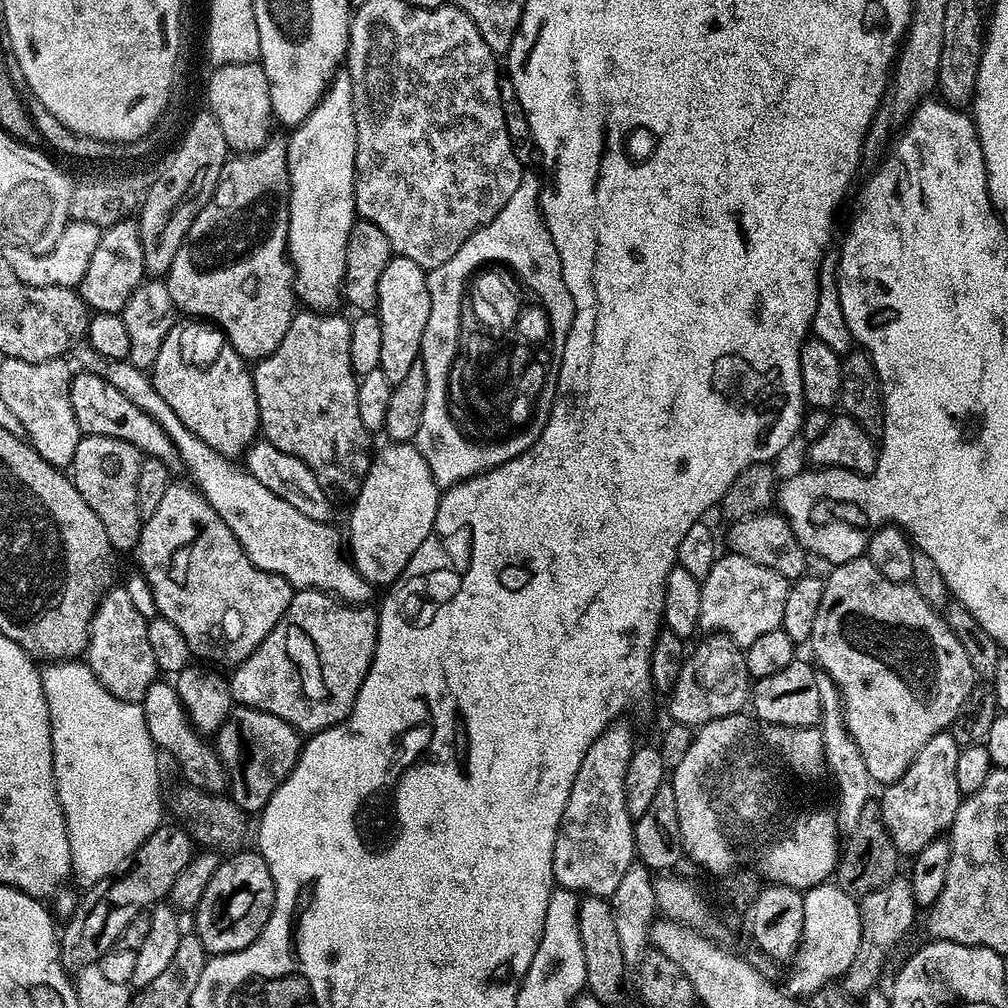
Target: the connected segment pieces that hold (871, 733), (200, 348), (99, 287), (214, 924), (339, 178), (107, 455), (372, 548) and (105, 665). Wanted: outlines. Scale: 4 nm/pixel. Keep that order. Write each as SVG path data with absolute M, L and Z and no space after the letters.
M867 558L837 563L833 568L824 580L822 606L818 606L818 618L814 618L811 659L840 692L848 733L862 752L862 762L866 762L870 778L877 785L887 786L906 774L918 750L922 750L934 734L951 729L958 710L962 710L962 702L966 702L978 677L968 663L943 664L932 653L960 654L962 642L954 638L943 615L914 590L911 582L890 582L890 578L881 574L878 566Z
M178 322L170 330L170 334L166 334L166 338L162 342L162 350L158 350L158 358L154 362L154 366L150 370L152 385L158 390L158 394L162 394L162 398L166 401L166 406L170 406L174 410L174 414L178 414L178 418L182 418L182 422L194 434L198 434L198 438L202 438L202 442L206 442L206 446L214 446L214 450L218 450L218 454L229 458L243 457L248 449L252 447L260 432L260 415L258 414L258 398L254 394L254 382L249 365L244 357L237 354L234 346L228 341L227 336L220 331L219 328L208 322Z
M129 218L101 231L100 241L90 258L90 266L86 266L86 274L78 285L78 291L93 313L123 313L126 302L130 302L134 290L145 279L140 226L135 219Z
M233 851L229 860L221 859L194 913L194 933L212 956L224 956L250 946L262 929L268 926L272 907L276 904L276 887L270 866L266 866L259 851L244 851Z
M347 71L333 75L324 97L306 119L291 129L288 142L290 174L290 218L288 219L288 255L294 269L294 287L299 303L313 312L335 313L342 304L346 242L358 219L356 210L356 123L354 122L354 90Z
M81 435L70 465L73 486L82 498L86 498L86 506L98 514L98 522L102 522L106 538L110 538L117 553L131 553L140 541L142 517L138 514L138 470L141 459L141 452L130 442L109 436Z
M387 443L373 457L370 470L354 498L353 508L348 524L348 553L355 568L359 570L365 581L373 586L385 587L395 583L398 576L404 572L414 551L426 540L433 529L434 518L437 517L437 506L442 492L433 480L426 460L422 458L413 443Z
M124 586L108 589L92 615L92 627L88 629L86 663L102 686L114 694L114 698L131 704L140 704L146 690L150 690L150 686L158 680L154 653L150 651L150 638L146 638L147 629L148 620L134 608Z

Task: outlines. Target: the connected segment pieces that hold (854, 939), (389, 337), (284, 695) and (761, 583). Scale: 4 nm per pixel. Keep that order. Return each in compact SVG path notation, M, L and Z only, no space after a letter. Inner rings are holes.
M835 882L817 884L804 892L804 917L802 938L796 954L790 961L787 991L793 997L805 998L821 991L835 978L843 977L849 960L858 954L858 942L862 938L860 905L853 897L846 896Z
M393 255L392 260L382 272L382 282L378 284L378 298L380 306L378 315L382 322L382 358L380 369L386 378L395 386L401 384L410 374L410 370L417 367L420 360L420 347L422 346L422 330L426 330L426 320L430 318L430 290L426 270L418 266L418 262L410 262L410 258Z
M315 588L297 591L293 595L287 614L281 618L278 626L274 626L274 630L270 630L270 634L260 643L258 650L254 650L254 654L250 654L250 658L246 658L240 664L235 665L233 672L236 673L230 676L233 701L245 708L257 708L263 712L274 714L278 718L282 718L282 722L286 722L291 728L295 728L301 734L315 734L327 728L333 728L335 724L340 724L342 721L347 720L348 715L352 712L354 702L358 698L358 690L362 686L362 682L372 665L372 655L376 649L379 621L380 618L375 607L345 604L343 600L338 600L335 596L328 595L327 592L318 592Z
M717 555L714 566L710 566L710 574L700 585L700 628L708 634L729 636L741 649L745 649L761 634L780 627L782 610L786 610L786 594L790 582L782 574L766 566L758 566L758 562L750 562L750 558L727 555Z

